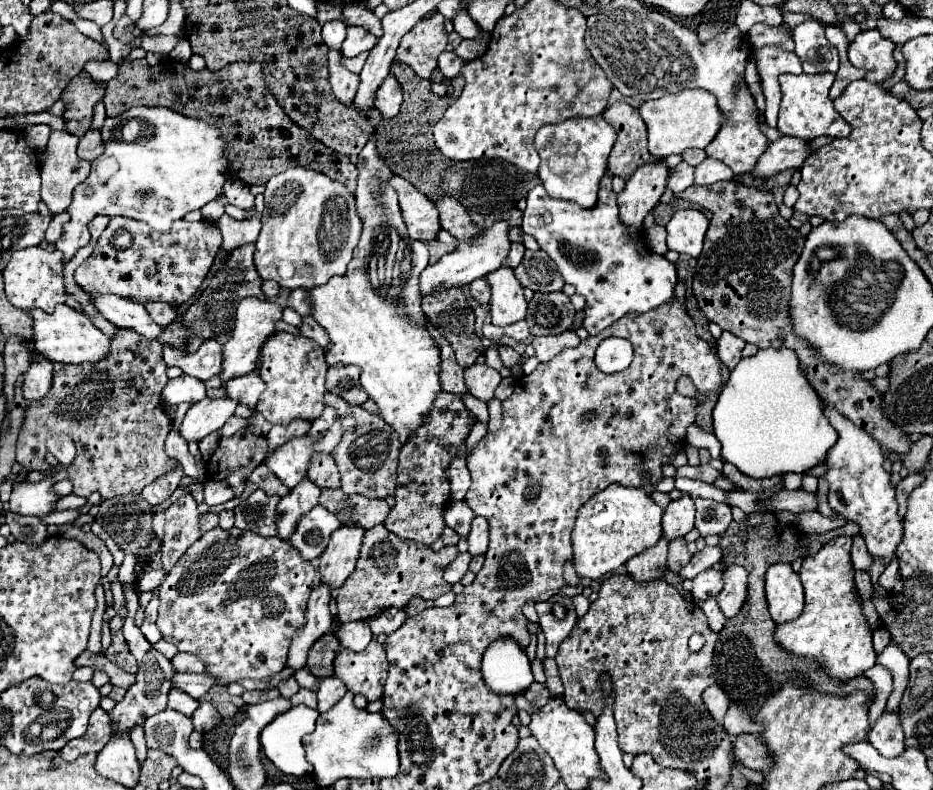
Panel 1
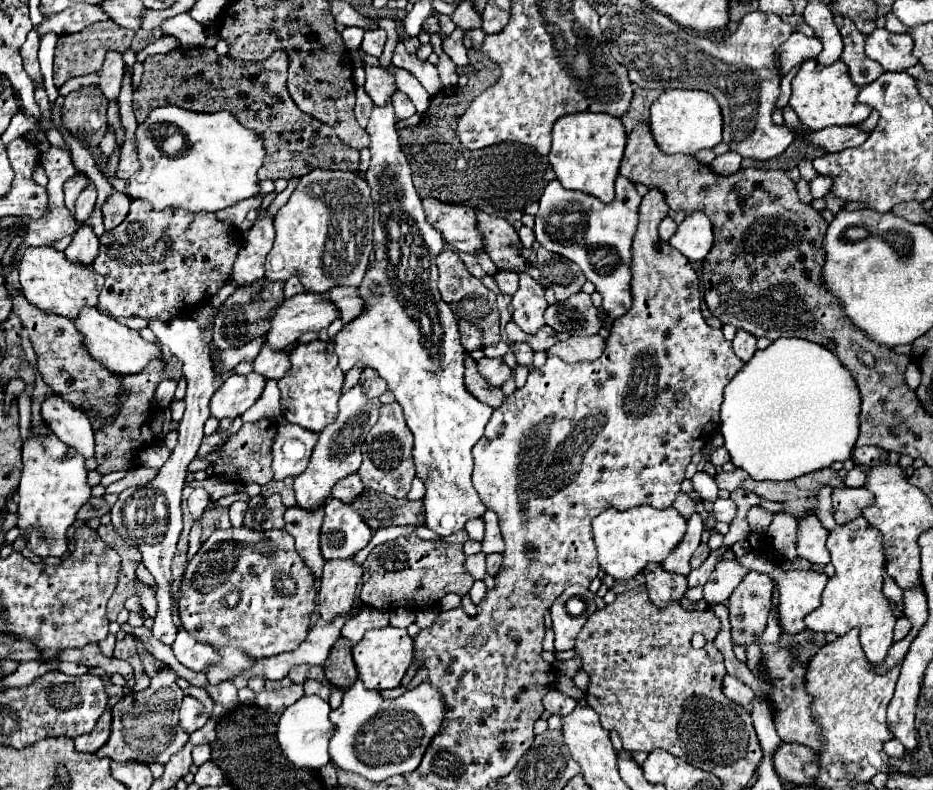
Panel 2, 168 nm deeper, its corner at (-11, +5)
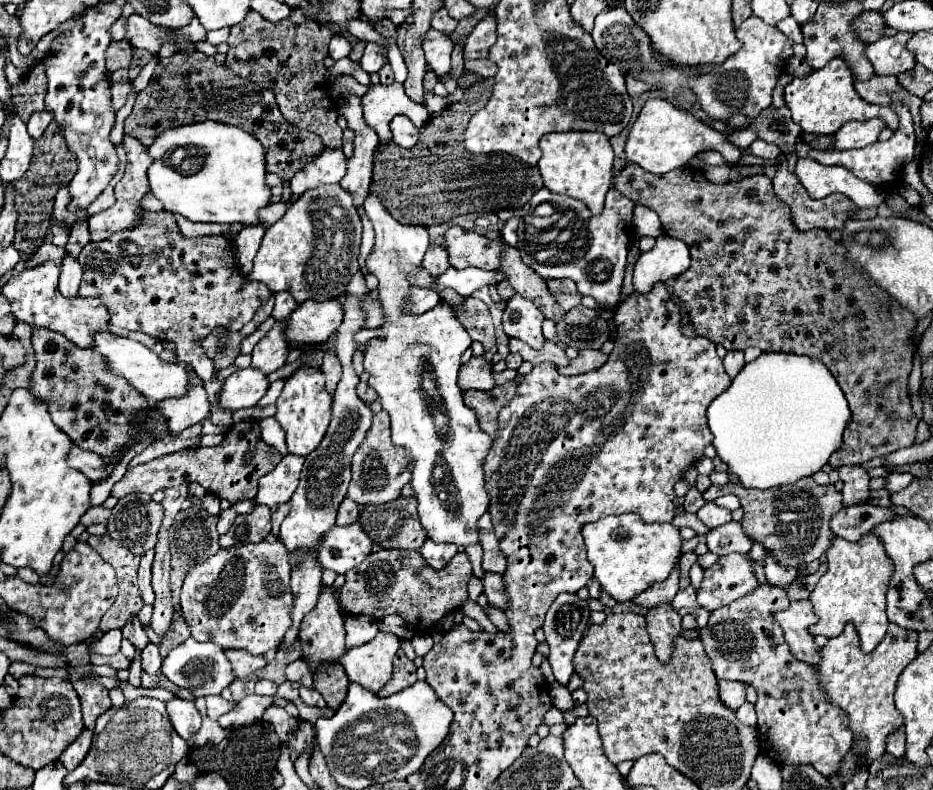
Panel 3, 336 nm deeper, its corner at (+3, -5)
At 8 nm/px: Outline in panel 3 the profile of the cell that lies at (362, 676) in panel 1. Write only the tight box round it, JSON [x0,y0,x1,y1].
[340,632,400,692]

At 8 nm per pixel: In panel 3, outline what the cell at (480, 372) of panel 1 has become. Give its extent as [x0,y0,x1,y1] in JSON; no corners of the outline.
[458,356,496,390]

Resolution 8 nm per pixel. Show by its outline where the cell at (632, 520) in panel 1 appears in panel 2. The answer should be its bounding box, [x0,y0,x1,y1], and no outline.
[592,504,686,580]

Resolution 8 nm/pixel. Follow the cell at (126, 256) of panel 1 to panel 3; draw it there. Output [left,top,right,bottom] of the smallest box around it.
[78,212,272,382]

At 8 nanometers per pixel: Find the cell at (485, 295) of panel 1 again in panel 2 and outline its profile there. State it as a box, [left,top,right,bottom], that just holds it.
[494,270,518,296]

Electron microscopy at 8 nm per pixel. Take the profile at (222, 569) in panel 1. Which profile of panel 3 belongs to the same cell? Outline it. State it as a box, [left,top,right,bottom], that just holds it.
[180,542,292,654]

